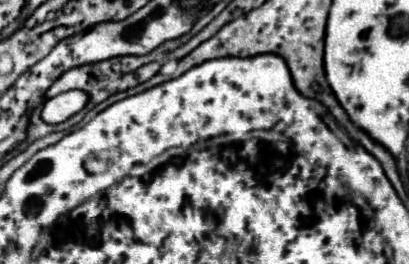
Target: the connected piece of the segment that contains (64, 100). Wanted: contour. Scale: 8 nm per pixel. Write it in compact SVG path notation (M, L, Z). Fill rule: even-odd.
M70 91L70 93L62 93L56 95L54 99L48 99L44 103L42 109L42 121L44 123L62 123L68 117L72 117L74 113L78 113L88 101L88 95L84 91Z

